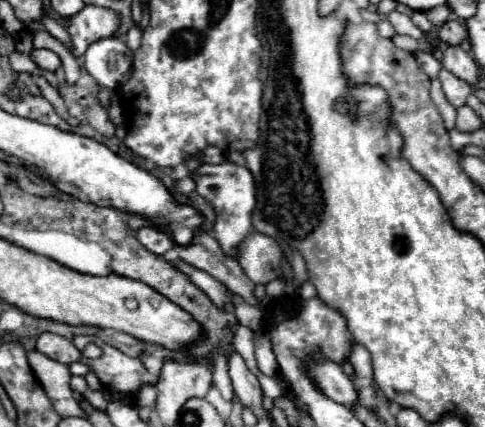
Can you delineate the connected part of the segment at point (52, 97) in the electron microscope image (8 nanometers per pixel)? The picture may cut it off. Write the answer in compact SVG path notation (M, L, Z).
M39 75L37 77L37 85L39 85L39 89L41 89L41 93L43 93L43 97L57 109L57 113L67 121L67 123L71 123L71 125L77 125L77 121L75 119L71 119L71 117L67 117L67 113L65 113L65 107L63 107L63 101L61 101L61 95L57 93L57 89L53 89L49 83L47 83L47 79L43 77L43 75Z

